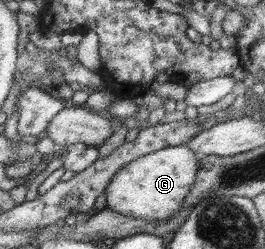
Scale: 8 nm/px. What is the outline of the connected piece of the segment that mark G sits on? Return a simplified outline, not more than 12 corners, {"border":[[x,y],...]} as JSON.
{"border":[[165,147],[120,168],[107,208],[168,220],[185,205],[200,156]]}

